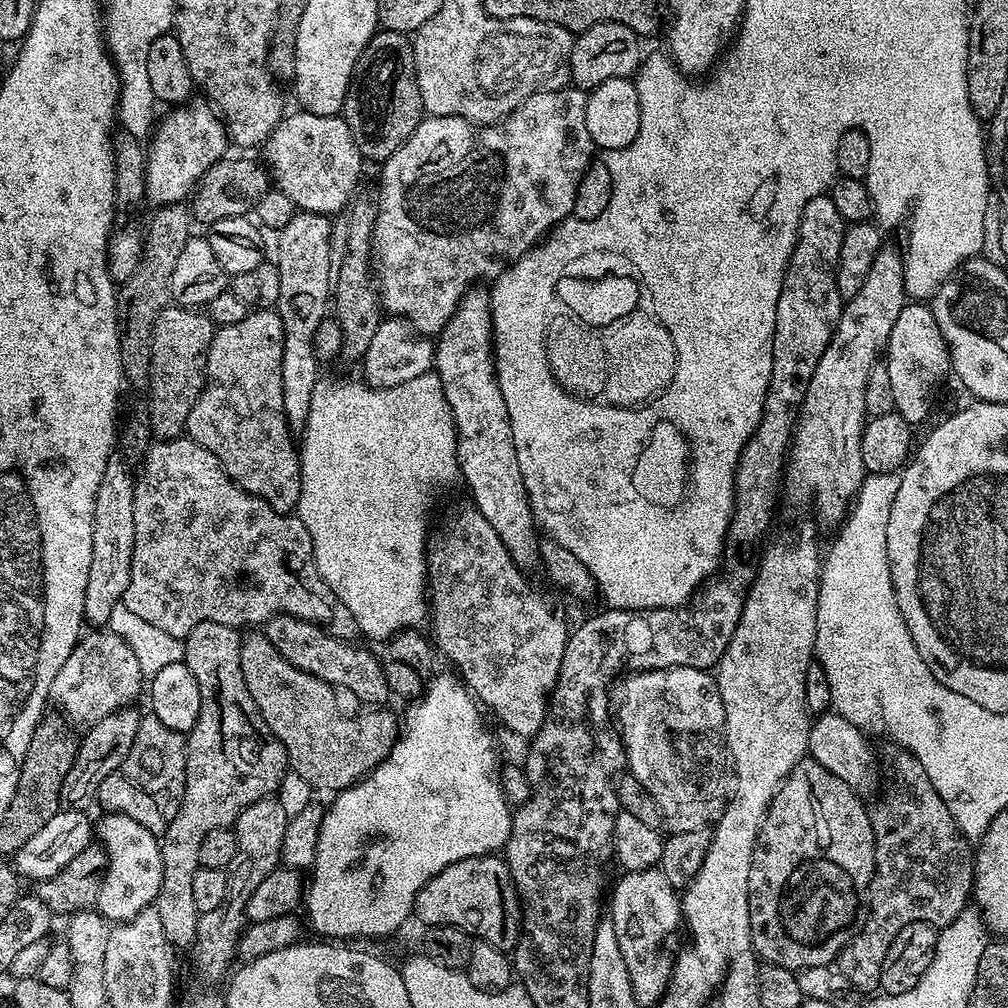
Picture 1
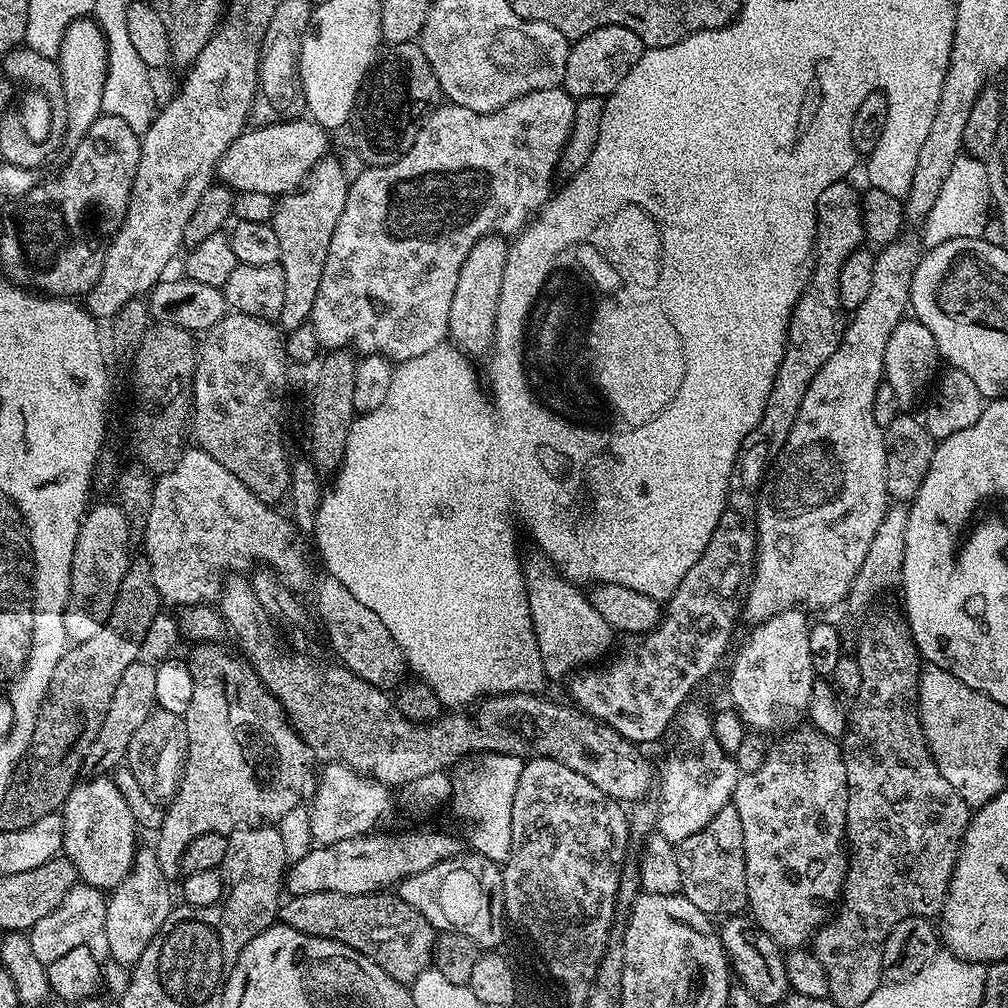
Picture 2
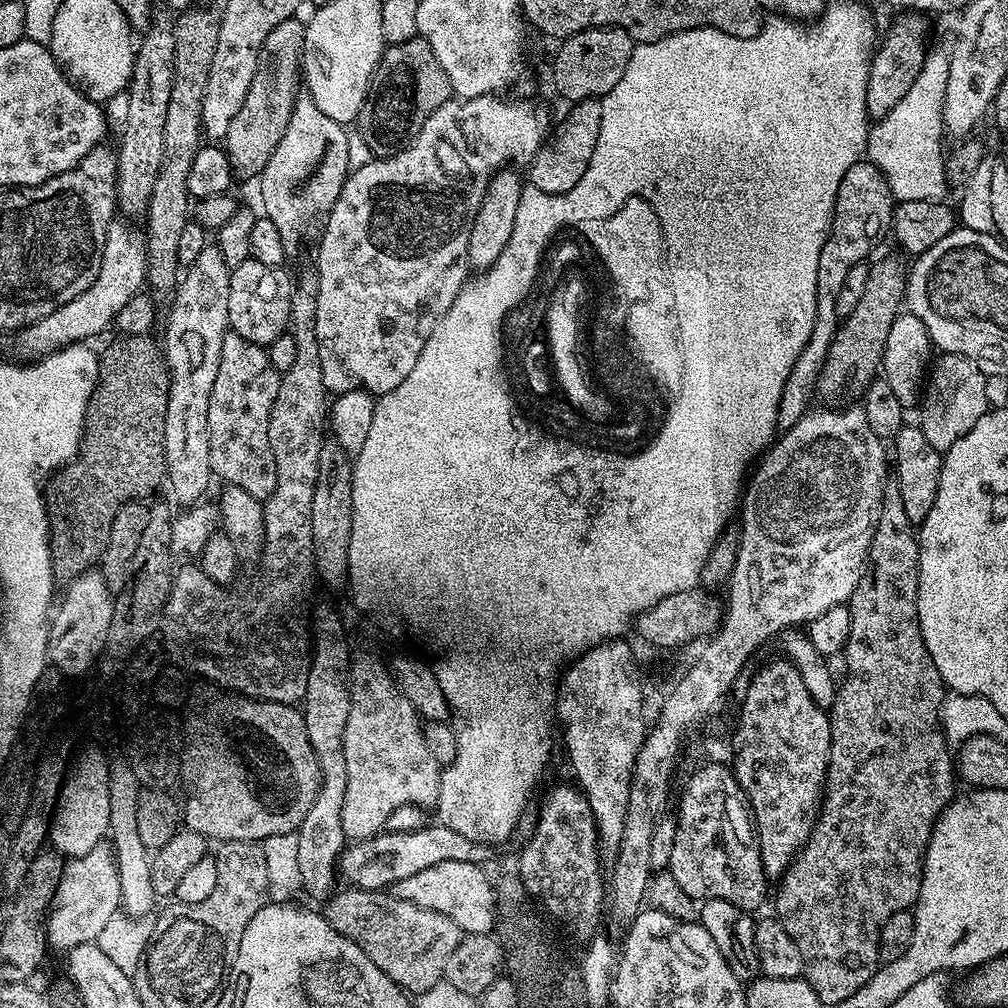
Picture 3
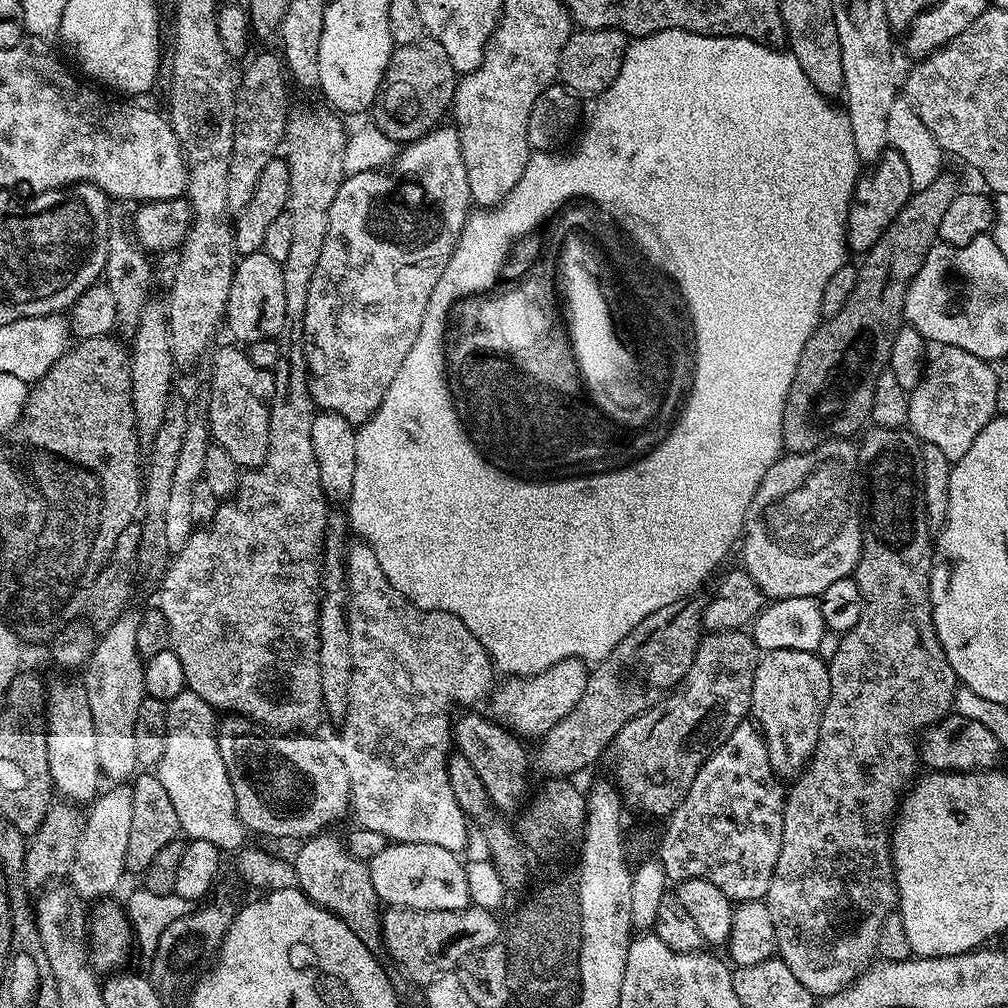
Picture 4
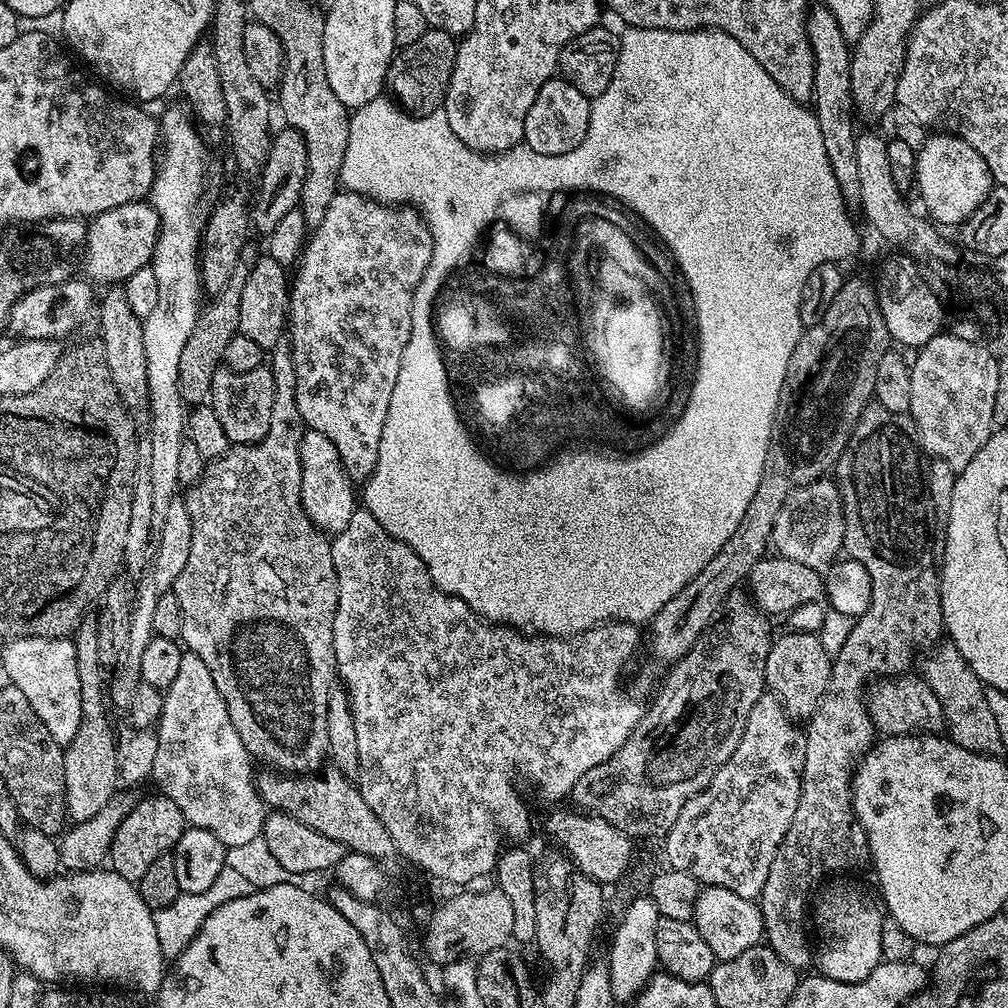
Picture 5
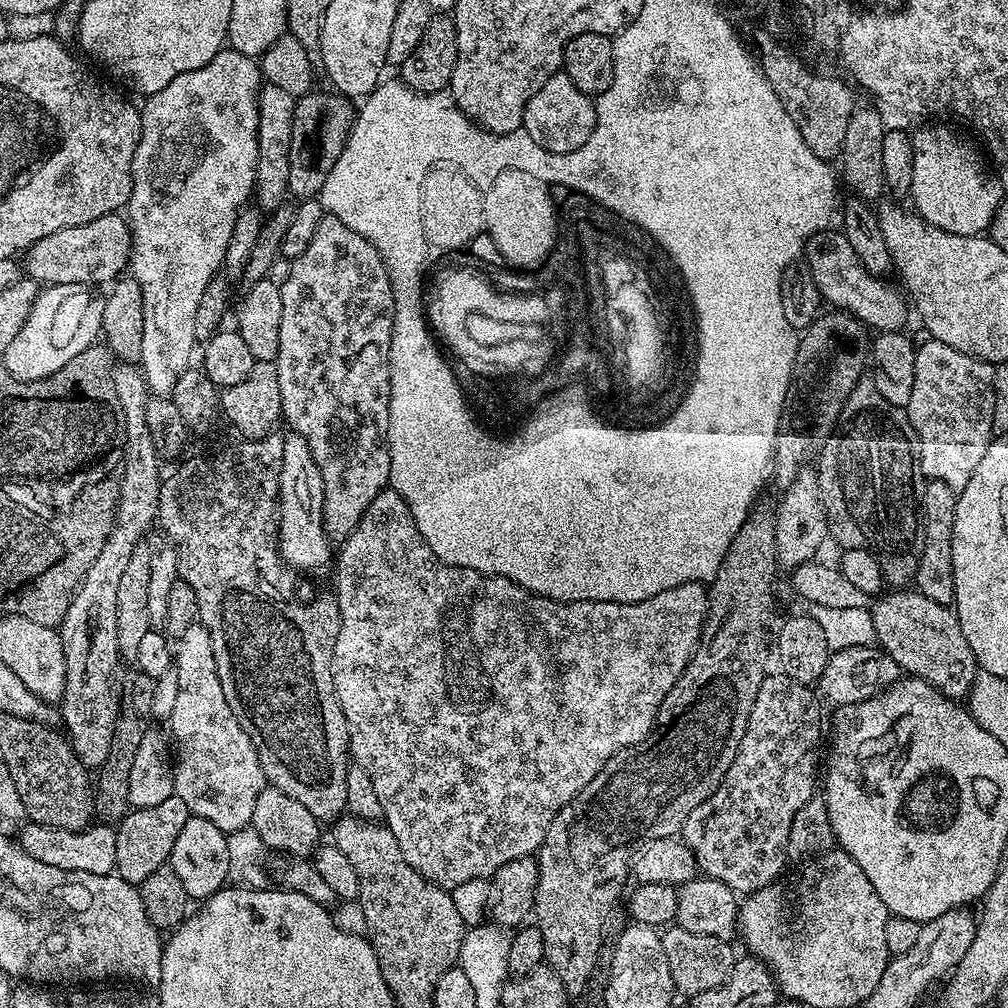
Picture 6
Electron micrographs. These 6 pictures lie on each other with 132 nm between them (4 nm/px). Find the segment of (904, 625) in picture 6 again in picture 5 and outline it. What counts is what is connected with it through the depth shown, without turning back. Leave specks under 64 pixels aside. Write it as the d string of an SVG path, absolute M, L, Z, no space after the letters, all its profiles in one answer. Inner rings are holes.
M950 642L937 645L932 651L934 652L923 662L920 672L942 705L948 738L956 745L971 752L997 758L1003 757L1006 745L1002 742L998 722L995 721L994 714L991 713L990 704L986 701L986 686Z

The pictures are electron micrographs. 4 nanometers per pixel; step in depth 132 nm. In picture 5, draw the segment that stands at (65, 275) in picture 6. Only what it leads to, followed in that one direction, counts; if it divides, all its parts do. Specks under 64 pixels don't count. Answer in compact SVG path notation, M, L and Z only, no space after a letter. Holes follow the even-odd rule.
M144 200L126 202L126 206L114 206L114 210L106 210L91 217L82 249L82 268L84 264L85 272L83 275L97 285L123 285L124 281L130 278L130 274L151 265L159 233L158 214L151 203Z

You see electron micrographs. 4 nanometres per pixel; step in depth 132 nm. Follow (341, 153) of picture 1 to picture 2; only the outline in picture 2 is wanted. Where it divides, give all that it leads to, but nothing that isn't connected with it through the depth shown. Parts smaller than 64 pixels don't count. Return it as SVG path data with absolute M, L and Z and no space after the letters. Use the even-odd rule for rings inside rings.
M308 118L287 120L281 124L249 127L226 150L216 168L221 185L239 194L270 194L277 198L295 193L307 181L312 168L328 152L329 133Z

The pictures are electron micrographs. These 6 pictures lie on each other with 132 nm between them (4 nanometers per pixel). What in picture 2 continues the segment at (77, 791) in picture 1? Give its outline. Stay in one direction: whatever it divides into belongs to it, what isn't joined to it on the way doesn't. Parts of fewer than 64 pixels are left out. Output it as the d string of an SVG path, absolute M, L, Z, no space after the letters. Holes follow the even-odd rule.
M137 662L126 667L118 686L115 687L114 698L107 707L106 716L99 727L94 742L84 758L83 771L89 777L102 776L119 769L125 763L130 746L130 738L138 731L138 726L150 718L150 714L156 708L156 695L154 694L155 667L143 662Z

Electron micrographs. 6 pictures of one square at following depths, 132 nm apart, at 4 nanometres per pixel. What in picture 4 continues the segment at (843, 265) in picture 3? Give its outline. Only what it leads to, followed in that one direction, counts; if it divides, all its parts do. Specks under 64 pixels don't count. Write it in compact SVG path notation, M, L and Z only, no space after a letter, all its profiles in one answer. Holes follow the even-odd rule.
M891 146L885 148L869 172L872 172L869 176L864 174L857 179L852 204L848 207L848 247L859 254L867 254L880 241L882 234L886 234L886 226L898 218L914 191L905 159Z

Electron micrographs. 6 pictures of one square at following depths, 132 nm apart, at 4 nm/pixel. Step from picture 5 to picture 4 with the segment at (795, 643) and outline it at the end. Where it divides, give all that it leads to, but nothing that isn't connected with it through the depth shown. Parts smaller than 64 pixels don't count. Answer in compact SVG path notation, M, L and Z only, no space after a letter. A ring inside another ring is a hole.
M774 650L761 655L754 670L751 719L764 736L770 766L781 778L799 777L818 742L818 730L830 698L830 674L824 659L806 650Z

